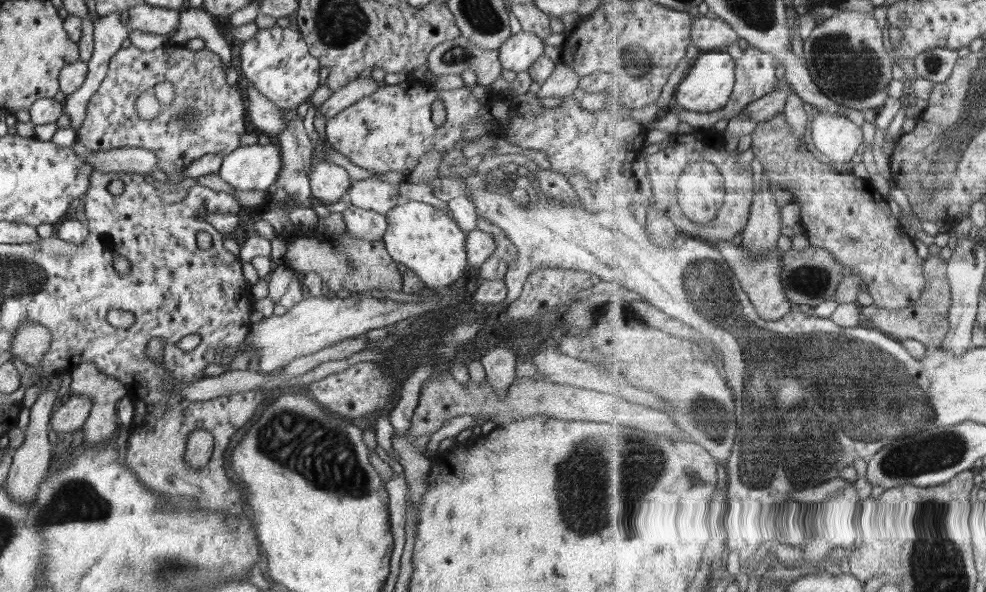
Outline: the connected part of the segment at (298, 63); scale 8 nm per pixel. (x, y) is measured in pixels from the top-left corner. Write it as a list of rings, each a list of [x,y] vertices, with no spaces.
[[[276,24],[268,29],[259,28],[254,38],[244,40],[240,62],[248,82],[280,108],[280,112],[297,109],[319,86],[320,61],[310,54],[304,37],[293,27],[282,28]]]

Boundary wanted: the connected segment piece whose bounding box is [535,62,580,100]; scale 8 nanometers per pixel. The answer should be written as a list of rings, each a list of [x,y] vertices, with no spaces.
[[[563,62],[558,63],[548,80],[541,83],[540,91],[535,95],[540,100],[550,97],[569,97],[578,91],[579,82],[580,78],[573,68]]]

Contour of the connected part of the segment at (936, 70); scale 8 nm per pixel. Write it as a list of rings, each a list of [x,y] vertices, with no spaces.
[[[936,47],[919,54],[914,63],[918,77],[929,78],[934,82],[946,82],[955,74],[959,65],[960,52],[950,47]]]

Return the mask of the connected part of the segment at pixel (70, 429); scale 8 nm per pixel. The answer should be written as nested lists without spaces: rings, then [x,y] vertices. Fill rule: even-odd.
[[[80,394],[69,395],[64,404],[55,408],[51,413],[51,433],[64,432],[64,434],[73,434],[81,429],[89,417],[92,405],[93,402],[87,396]]]

